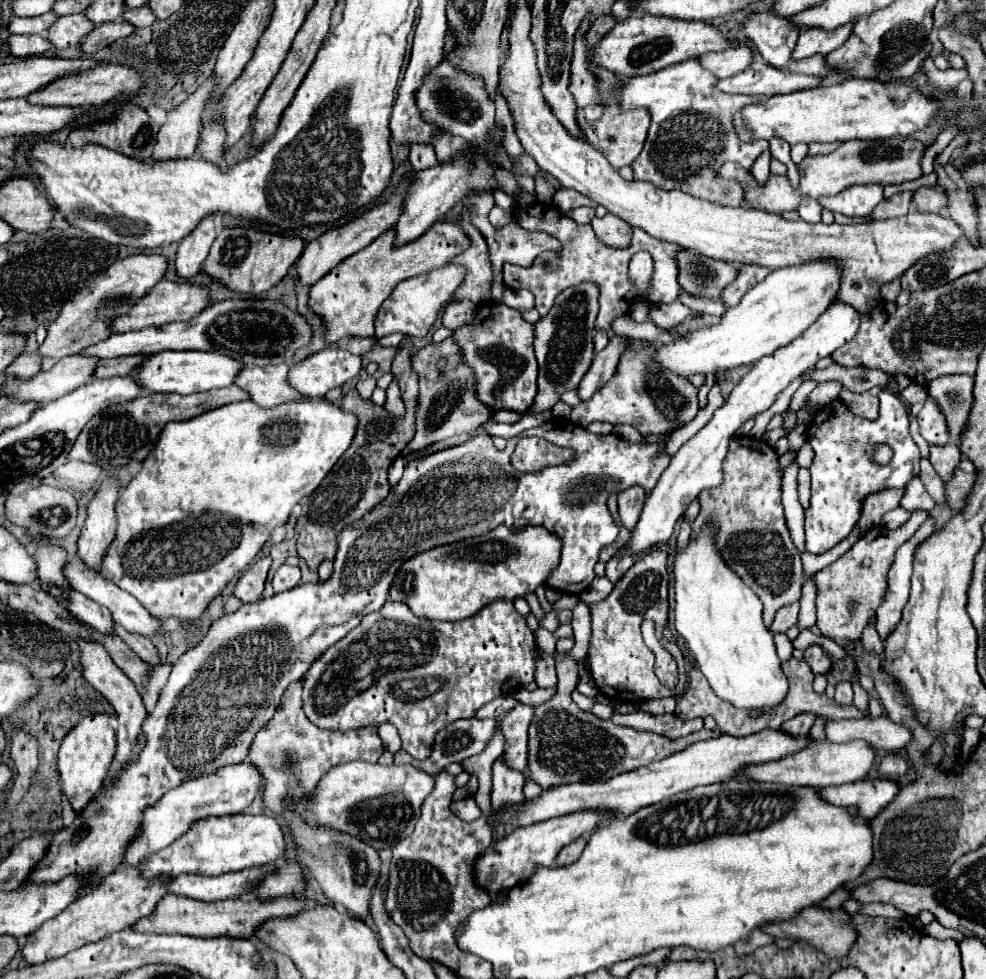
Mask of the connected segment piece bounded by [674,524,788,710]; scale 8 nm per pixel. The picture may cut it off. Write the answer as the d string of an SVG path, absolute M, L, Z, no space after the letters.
M704 524L700 536L690 538L686 548L676 548L674 556L674 592L676 592L676 630L684 636L690 654L700 666L702 674L708 678L712 690L746 710L766 710L788 694L788 680L780 668L780 658L776 654L774 638L762 622L762 602L760 598L736 576L736 572L724 562L720 550L716 548L716 526Z

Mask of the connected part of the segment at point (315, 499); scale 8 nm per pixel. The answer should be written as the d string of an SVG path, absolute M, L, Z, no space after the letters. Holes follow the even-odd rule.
M406 338L400 344L400 350L398 350L398 354L394 358L394 364L392 364L392 372L398 378L402 400L404 400L404 406L406 406L404 418L390 416L382 406L376 406L374 416L360 416L360 394L356 390L346 392L346 396L342 400L342 408L346 408L346 410L350 410L350 412L354 412L358 416L358 420L360 420L358 422L358 432L354 436L352 446L334 464L334 468L322 480L322 484L308 498L300 500L302 516L296 522L298 558L304 558L306 566L312 572L316 572L318 566L324 560L334 560L338 534L344 528L348 528L348 526L356 524L358 520L362 520L362 516L366 512L370 512L372 508L376 508L378 504L382 504L384 498L390 494L388 468L396 460L396 456L404 450L404 446L412 440L412 432L414 432L412 408L416 408L418 384L416 384L416 374L412 372L412 368L404 368L404 364L408 364L408 356L410 354L412 354L412 344ZM374 428L376 428L376 432L390 433L372 434Z

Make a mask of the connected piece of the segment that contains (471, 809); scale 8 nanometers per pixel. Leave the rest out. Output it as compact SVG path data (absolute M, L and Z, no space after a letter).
M474 798L456 800L456 802L450 804L450 810L452 810L460 820L464 820L464 822L472 822L472 820L476 820L476 818L482 816L482 812L480 812L480 808L478 808L478 804L476 804Z

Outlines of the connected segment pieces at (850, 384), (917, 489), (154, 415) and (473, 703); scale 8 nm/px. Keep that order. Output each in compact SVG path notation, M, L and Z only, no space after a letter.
M830 364L824 370L808 370L806 374L802 374L802 382L806 380L814 380L816 384L826 382L826 380L840 380L844 384L844 388L848 388L850 392L864 392L870 390L874 386L884 386L890 376L878 370L868 370L868 368L836 368L834 364Z
M914 476L912 482L908 482L908 486L904 488L904 496L900 500L900 506L914 512L914 510L928 510L934 508L934 500L932 496L926 492L924 484L920 482L920 476Z
M226 386L226 388L218 388L218 390L208 390L208 392L200 392L200 394L191 394L181 396L172 394L142 394L136 400L124 402L124 404L114 404L108 406L106 410L102 410L100 414L96 414L78 434L72 452L70 452L70 460L80 460L80 462L90 462L90 464L98 464L104 470L110 468L118 468L118 466L128 466L132 460L136 462L144 462L144 458L154 450L154 442L158 440L162 428L168 422L182 422L182 420L190 420L196 418L208 410L220 408L224 404L230 402L240 402L240 400L248 400L248 392L244 392L238 386Z
M498 598L476 616L460 622L430 622L416 618L406 604L388 602L380 612L368 614L348 636L328 648L306 672L302 692L308 720L326 730L352 730L366 724L392 722L402 738L402 748L414 758L426 758L432 736L460 718L472 718L486 702L508 694L520 684L534 682L534 632L526 626L510 600Z

